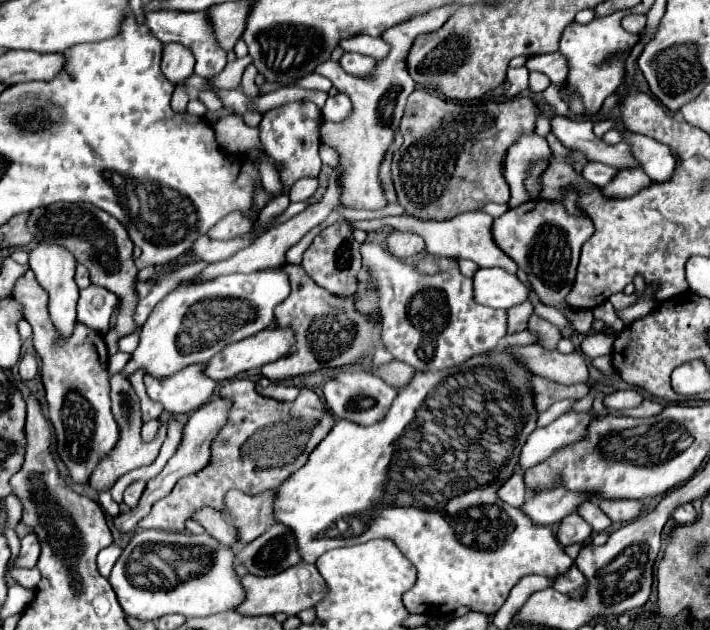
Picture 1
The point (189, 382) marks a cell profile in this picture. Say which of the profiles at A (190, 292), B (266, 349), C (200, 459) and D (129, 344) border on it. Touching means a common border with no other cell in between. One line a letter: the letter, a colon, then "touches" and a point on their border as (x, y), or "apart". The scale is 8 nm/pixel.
A: touches (175, 373)
B: touches (207, 375)
C: touches (198, 406)
D: apart

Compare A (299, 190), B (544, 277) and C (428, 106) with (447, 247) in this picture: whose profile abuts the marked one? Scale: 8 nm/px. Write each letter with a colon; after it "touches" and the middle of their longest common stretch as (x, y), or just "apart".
A: apart
B: touches (499, 247)
C: touches (443, 219)

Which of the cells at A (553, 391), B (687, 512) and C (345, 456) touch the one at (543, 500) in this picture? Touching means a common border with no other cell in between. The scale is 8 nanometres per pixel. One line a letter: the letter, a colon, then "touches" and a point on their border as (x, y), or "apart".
A: apart
B: apart
C: touches (530, 519)

